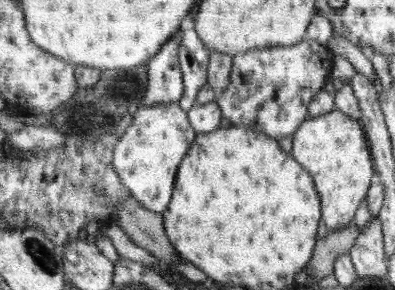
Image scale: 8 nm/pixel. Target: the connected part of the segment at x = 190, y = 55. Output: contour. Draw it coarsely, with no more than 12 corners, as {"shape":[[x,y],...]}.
{"shape":[[186,17],[180,43],[187,113],[209,84],[211,50]]}

